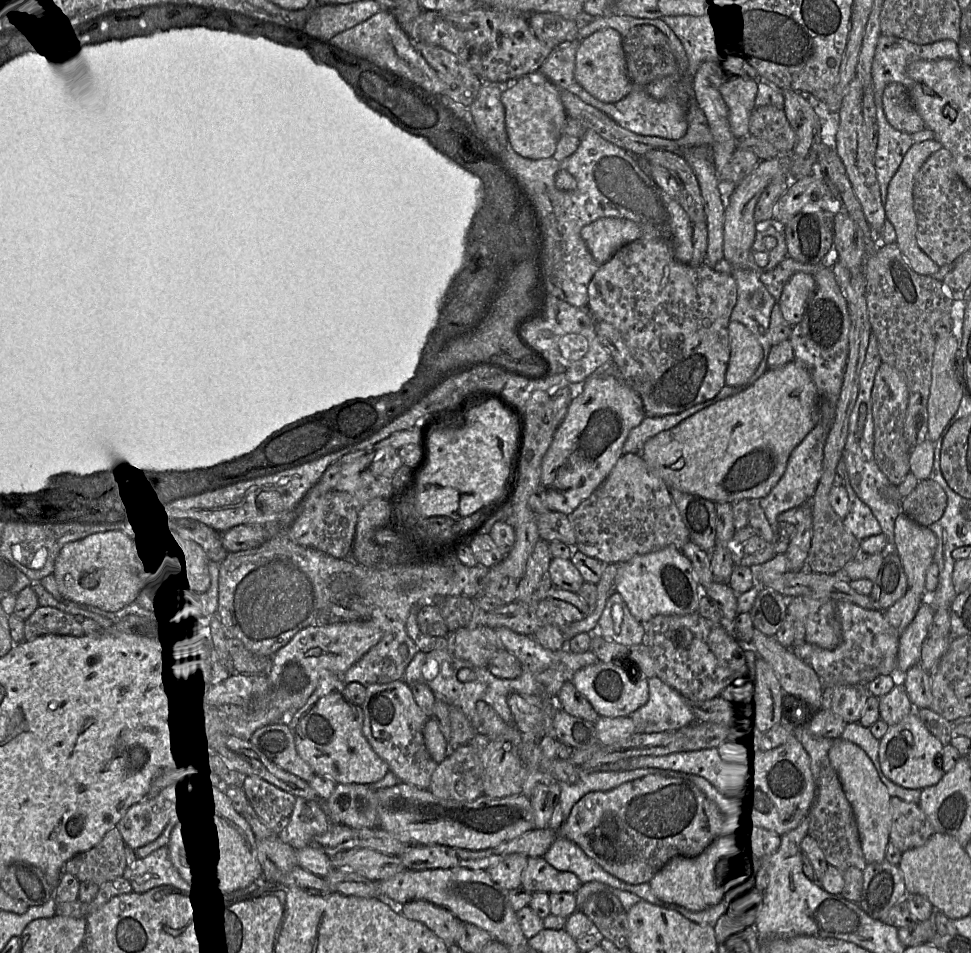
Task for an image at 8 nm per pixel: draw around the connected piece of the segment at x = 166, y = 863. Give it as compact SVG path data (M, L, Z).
M167 846L127 865L123 876L130 882L132 891L136 893L144 893L159 886L170 885L194 895L188 890L180 874L170 862Z

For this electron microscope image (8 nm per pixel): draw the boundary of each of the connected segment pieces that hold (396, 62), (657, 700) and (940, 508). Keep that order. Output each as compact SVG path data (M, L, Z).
M390 10L377 13L365 22L335 35L330 41L372 60L437 96L442 95L442 91L447 90L447 84L416 48L415 42L413 43Z
M658 677L647 679L649 699L645 705L633 712L629 717L635 723L637 734L677 731L696 722L696 718L685 703L682 696Z
M932 479L919 481L900 503L901 511L920 525L930 526L938 521L947 506L947 495Z

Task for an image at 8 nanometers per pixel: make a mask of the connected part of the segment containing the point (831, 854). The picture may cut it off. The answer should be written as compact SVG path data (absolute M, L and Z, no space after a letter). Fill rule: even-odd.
M828 758L824 759L821 764L819 796L814 809L809 814L807 835L816 841L828 865L836 867L843 877L844 887L841 896L858 904L863 886L863 871L867 862L862 851L853 809Z

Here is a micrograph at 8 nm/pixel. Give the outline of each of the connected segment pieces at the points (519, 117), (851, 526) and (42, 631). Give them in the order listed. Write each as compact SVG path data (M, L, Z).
M542 73L521 77L512 84L503 85L509 85L502 93L502 103L507 135L515 152L532 160L553 157L567 120L559 88Z
M843 458L839 461L836 471L837 475L843 479L843 486L847 490L849 498L849 512L842 519L844 526L859 541L882 533L880 524L871 509L856 495L851 487Z
M38 607L25 620L24 625L25 640L32 640L43 635L80 637L85 634L76 616L55 607Z

